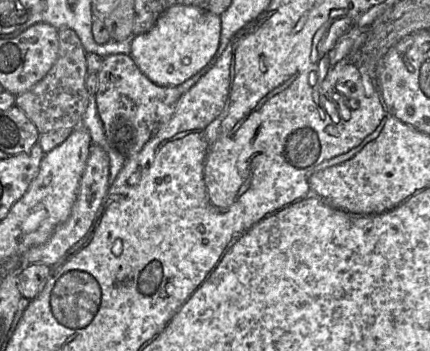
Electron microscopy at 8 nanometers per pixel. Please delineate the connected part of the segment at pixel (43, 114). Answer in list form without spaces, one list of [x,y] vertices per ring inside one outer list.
[[[60,29],[58,42],[57,60],[46,76],[30,90],[16,96],[15,106],[35,124],[41,135],[79,127],[89,105],[89,92],[86,88],[87,52],[78,35],[71,29]]]

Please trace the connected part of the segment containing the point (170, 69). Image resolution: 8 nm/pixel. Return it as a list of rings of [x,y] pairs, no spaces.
[[[175,5],[167,9],[147,33],[131,38],[130,56],[141,72],[161,87],[177,87],[202,70],[220,43],[220,17],[194,6]]]

